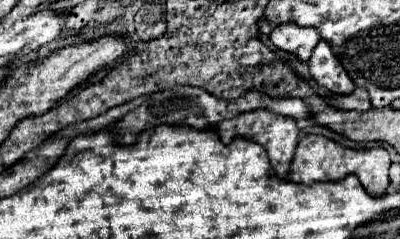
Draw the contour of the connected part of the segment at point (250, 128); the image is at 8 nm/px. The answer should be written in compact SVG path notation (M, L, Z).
M254 109L254 111L248 111L248 113L238 113L236 117L224 119L218 125L218 131L220 131L220 137L222 137L224 143L230 143L230 139L236 137L236 135L242 135L246 139L252 139L252 141L260 143L266 149L268 159L270 159L276 175L280 179L288 177L290 163L292 163L292 157L294 157L294 149L296 149L296 143L298 143L298 133L300 133L298 127L296 127L296 119L278 115L278 113L268 111L268 109Z

